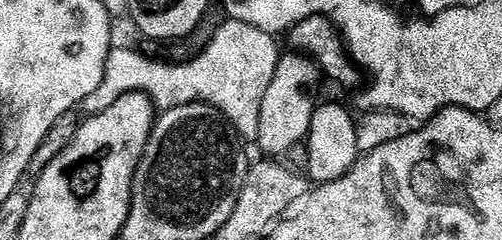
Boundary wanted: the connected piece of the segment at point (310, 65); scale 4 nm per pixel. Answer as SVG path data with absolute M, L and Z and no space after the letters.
M287 52L280 57L269 90L261 102L260 126L257 146L267 156L283 156L295 145L302 143L311 133L311 121L315 115L316 99L311 97L319 86L321 67L313 58L298 52Z

